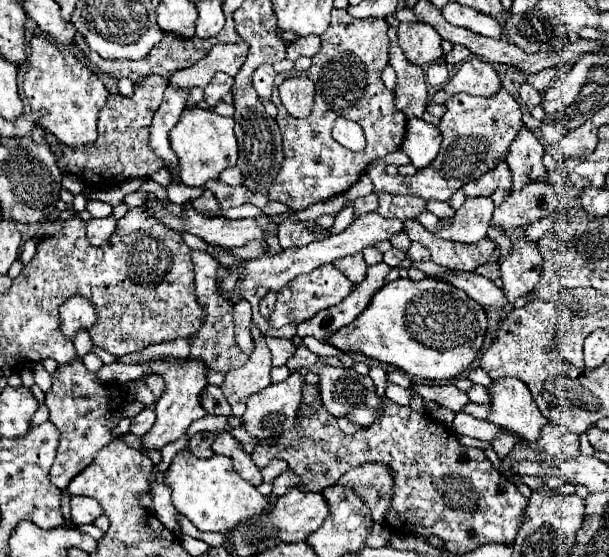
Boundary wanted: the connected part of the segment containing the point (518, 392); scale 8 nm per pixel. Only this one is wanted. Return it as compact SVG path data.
M502 378L488 386L492 392L492 414L488 422L516 432L528 442L540 438L540 428L548 422L538 410L528 386L518 378Z

